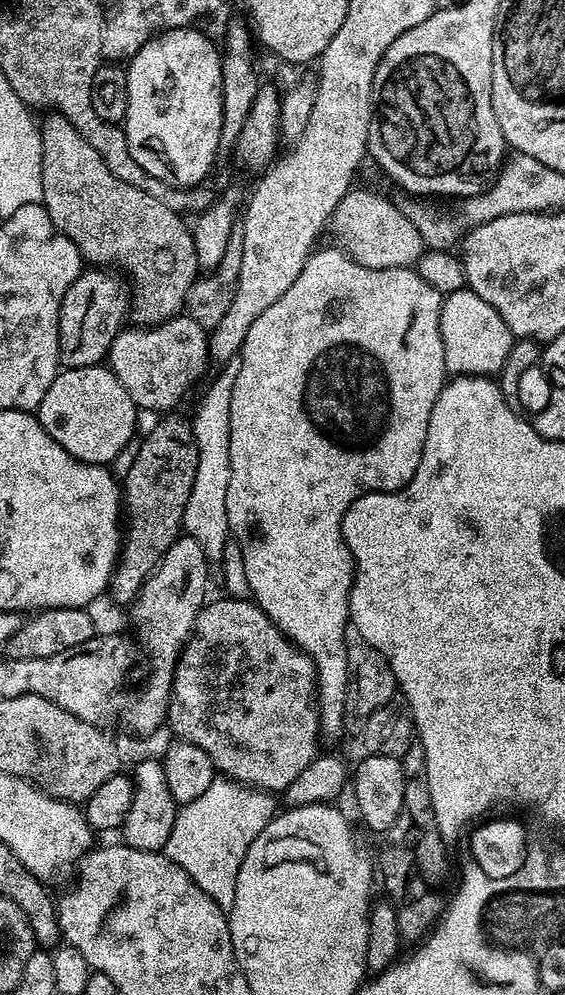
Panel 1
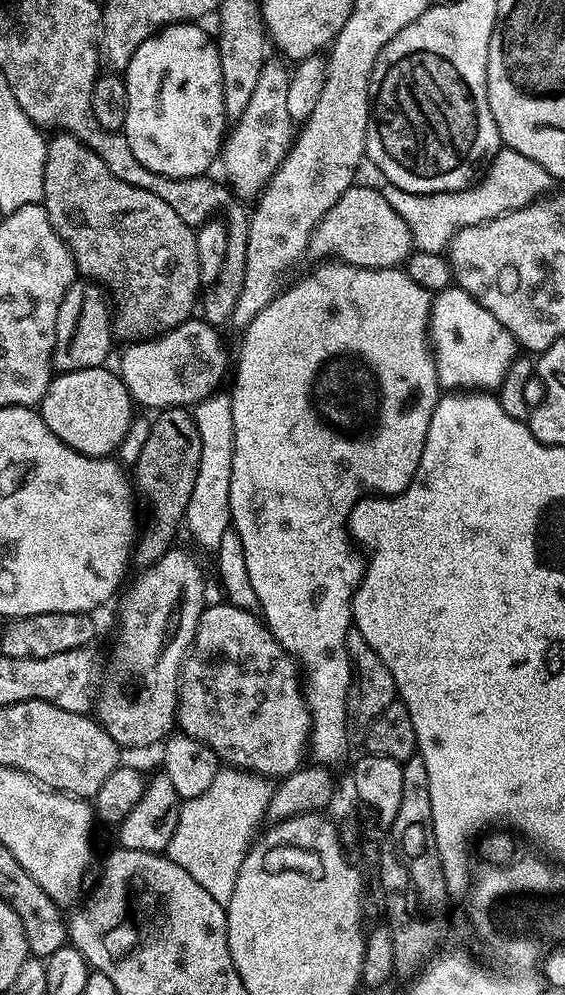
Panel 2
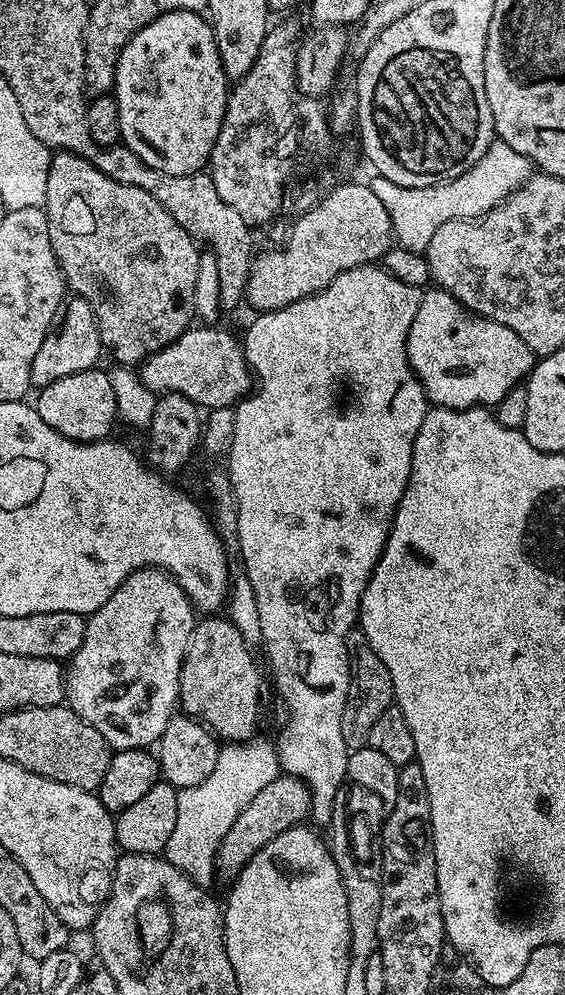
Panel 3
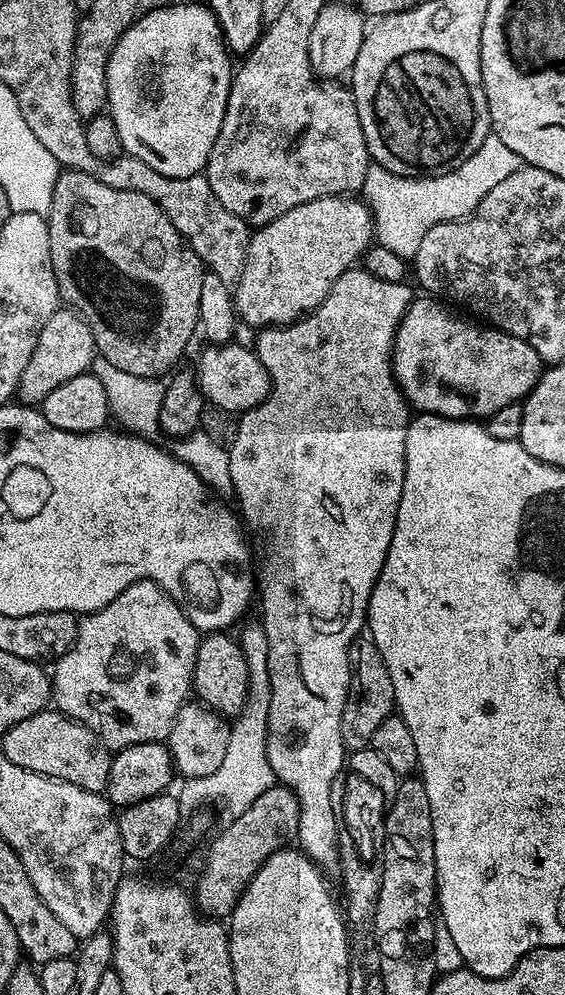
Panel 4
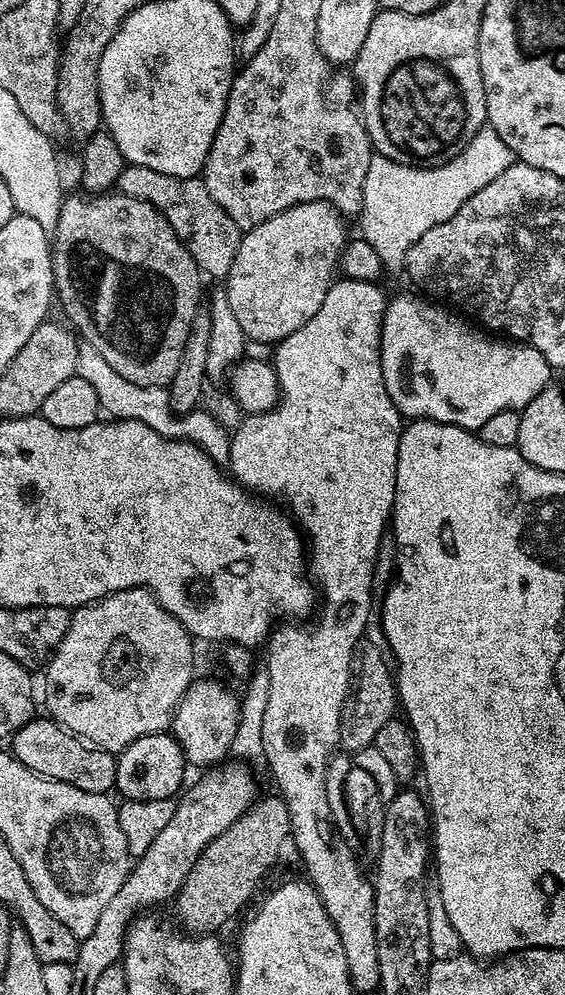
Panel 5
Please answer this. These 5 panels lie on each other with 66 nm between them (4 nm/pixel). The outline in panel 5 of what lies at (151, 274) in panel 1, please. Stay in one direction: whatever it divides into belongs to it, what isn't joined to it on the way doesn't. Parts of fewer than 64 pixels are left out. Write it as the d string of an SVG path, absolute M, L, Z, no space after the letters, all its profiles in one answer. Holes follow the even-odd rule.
M113 191L111 194L83 194L84 196L65 195L58 222L50 236L52 246L52 283L54 285L54 296L64 307L64 312L68 315L67 323L82 337L83 343L94 346L102 358L106 358L106 363L113 368L122 378L134 382L134 386L158 386L167 388L168 383L174 378L174 373L178 370L178 362L182 362L184 353L184 343L190 334L190 326L196 321L200 308L200 280L202 273L200 267L194 262L190 250L174 234L170 222L157 208L150 202L123 196L121 192Z

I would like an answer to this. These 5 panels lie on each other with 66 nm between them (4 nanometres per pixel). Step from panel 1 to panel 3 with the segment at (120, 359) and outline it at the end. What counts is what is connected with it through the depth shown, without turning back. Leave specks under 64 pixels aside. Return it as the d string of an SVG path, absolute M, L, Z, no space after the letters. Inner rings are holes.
M205 324L189 328L170 346L145 360L140 373L144 385L152 392L178 392L209 411L235 407L254 388L243 343L220 326Z

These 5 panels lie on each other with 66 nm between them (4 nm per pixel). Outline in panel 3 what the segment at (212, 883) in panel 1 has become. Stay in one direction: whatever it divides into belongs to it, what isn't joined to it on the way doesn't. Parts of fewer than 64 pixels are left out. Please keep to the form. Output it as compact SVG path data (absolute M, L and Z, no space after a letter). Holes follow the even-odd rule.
M256 739L225 743L218 754L214 774L198 786L177 791L178 822L174 824L174 834L170 834L170 842L166 842L162 856L195 884L211 885L211 880L218 876L216 855L226 834L230 834L230 828L254 798L282 774L275 745L270 740Z

